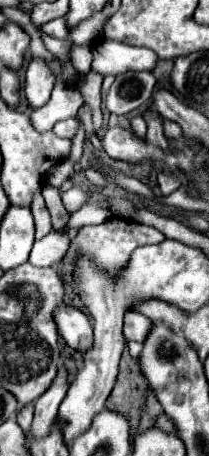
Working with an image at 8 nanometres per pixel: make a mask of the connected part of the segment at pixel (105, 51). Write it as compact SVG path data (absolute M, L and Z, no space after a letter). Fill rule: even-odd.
M102 39L92 49L92 71L98 75L120 75L126 71L152 71L158 57L146 47L132 47L128 43Z

